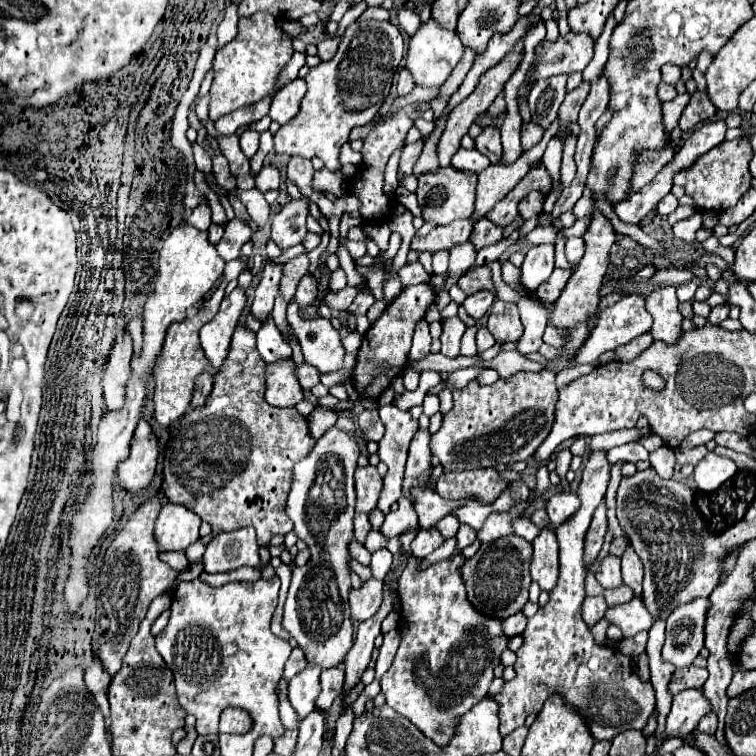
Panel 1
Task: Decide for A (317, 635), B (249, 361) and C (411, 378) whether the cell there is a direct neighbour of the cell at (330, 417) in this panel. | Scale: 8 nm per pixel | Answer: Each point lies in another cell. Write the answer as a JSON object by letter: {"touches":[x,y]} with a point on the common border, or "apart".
{"A":{"touches":[325,433]},"B":{"touches":[308,429]},"C":"apart"}

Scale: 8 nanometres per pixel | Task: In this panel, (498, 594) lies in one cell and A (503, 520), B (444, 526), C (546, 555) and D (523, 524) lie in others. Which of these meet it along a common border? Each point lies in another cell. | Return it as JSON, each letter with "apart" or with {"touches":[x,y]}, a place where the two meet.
{"A":{"touches":[496,539]},"B":"apart","C":{"touches":[531,561]},"D":{"touches":[521,537]}}

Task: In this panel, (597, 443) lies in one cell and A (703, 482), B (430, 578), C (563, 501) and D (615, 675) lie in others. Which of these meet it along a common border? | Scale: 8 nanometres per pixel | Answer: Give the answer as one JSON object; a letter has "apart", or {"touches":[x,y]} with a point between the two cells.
{"A":"apart","B":"apart","C":"apart","D":{"touches":[597,450]}}

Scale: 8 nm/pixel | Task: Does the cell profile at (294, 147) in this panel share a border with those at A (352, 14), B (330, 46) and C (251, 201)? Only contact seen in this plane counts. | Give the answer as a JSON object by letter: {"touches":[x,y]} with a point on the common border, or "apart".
{"A":{"touches":[347,27]},"B":{"touches":[336,51]},"C":"apart"}

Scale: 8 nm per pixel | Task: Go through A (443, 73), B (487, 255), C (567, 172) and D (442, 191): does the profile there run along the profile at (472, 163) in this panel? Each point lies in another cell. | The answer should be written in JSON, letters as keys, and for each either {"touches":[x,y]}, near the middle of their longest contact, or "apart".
{"A":"apart","B":"apart","C":"apart","D":{"touches":[464,169]}}

